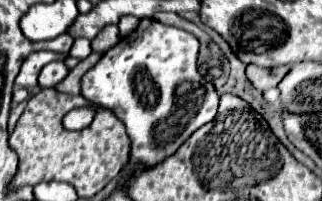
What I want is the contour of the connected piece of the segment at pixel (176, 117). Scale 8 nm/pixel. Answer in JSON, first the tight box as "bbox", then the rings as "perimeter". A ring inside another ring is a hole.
{"bbox":[82,19,218,167],"perimeter":[[[140,19],[136,31],[126,35],[118,45],[114,45],[102,59],[86,71],[82,77],[82,95],[106,109],[112,109],[116,117],[126,125],[128,137],[132,141],[132,157],[134,161],[144,161],[146,167],[154,167],[164,157],[176,153],[176,149],[202,125],[214,119],[218,109],[218,95],[212,83],[206,83],[198,73],[198,39],[178,27],[164,25],[154,19]]]}

